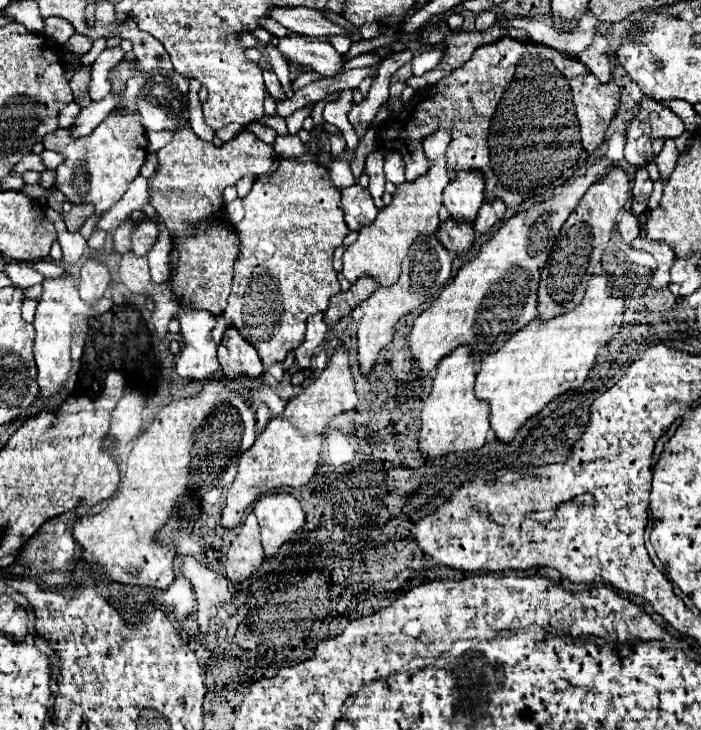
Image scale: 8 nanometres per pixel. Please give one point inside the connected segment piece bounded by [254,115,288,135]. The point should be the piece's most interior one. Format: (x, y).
(278, 123)

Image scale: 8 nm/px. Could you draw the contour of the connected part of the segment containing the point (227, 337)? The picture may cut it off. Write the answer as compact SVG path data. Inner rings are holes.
M230 325L222 335L222 343L218 345L218 361L228 379L234 379L236 375L258 377L264 373L256 347L248 343L234 325Z

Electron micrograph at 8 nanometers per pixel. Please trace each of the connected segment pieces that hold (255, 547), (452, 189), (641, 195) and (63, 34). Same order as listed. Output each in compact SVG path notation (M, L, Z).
M250 511L240 525L240 533L226 551L226 575L232 583L240 583L254 575L262 565L262 543L256 515Z
M458 171L444 189L444 205L454 219L476 219L484 199L484 175L480 171Z
M644 167L636 169L636 177L634 177L634 185L632 185L632 209L638 211L640 215L646 211L648 205L648 197L652 193L652 179L648 175L648 171Z
M48 17L44 19L44 35L56 43L66 43L70 39L70 35L74 33L74 27L62 19L62 17Z

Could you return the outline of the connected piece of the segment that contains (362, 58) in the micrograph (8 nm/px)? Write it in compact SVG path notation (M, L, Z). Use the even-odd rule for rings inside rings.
M370 53L362 54L352 58L350 61L349 60L346 61L340 73L342 73L342 71L347 71L353 68L374 65L374 63L381 63L383 60L384 58L378 57L377 55L374 55L374 54L370 54Z

